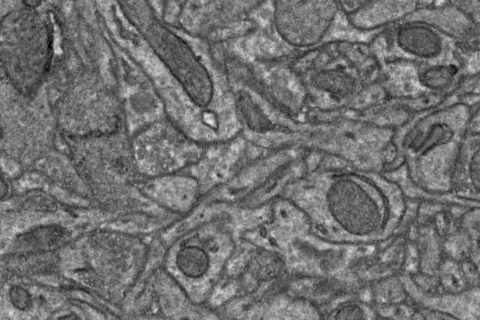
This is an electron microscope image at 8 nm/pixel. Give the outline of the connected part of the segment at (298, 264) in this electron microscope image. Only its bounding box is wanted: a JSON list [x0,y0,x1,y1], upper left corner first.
[242,197,378,294]

